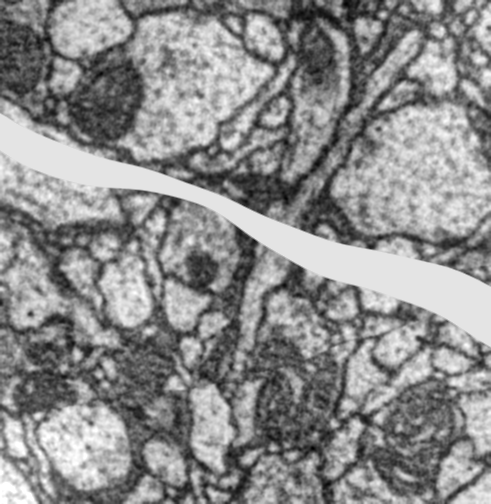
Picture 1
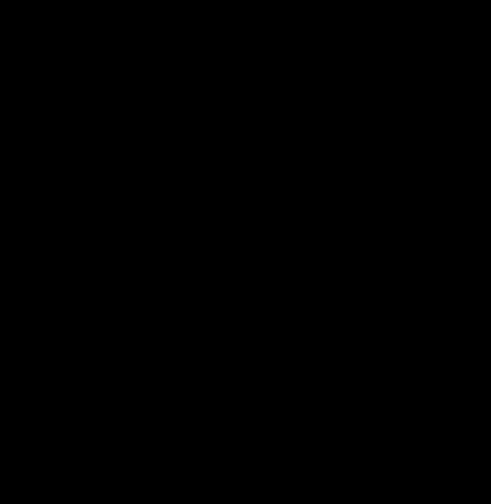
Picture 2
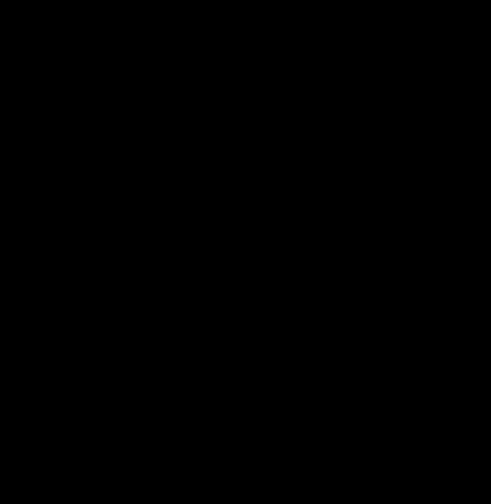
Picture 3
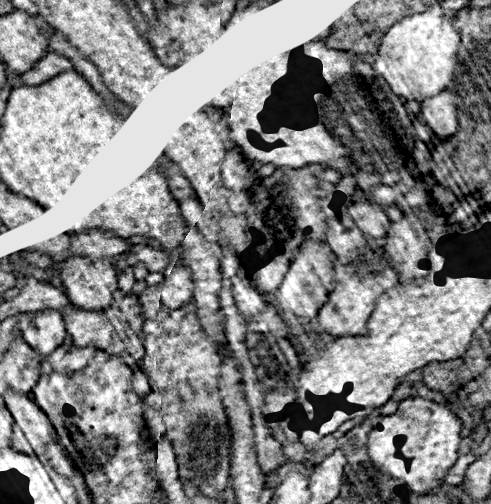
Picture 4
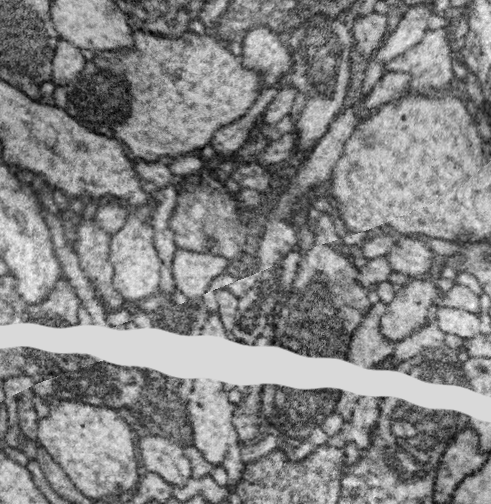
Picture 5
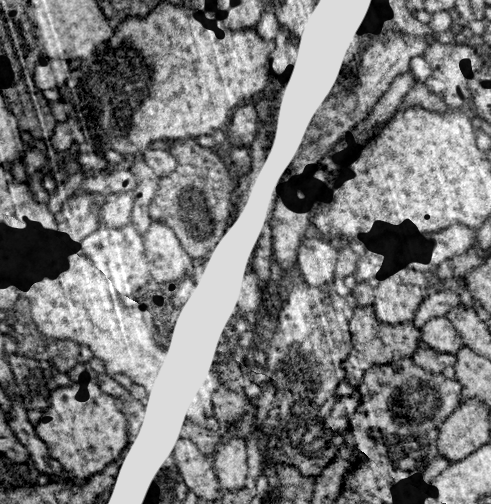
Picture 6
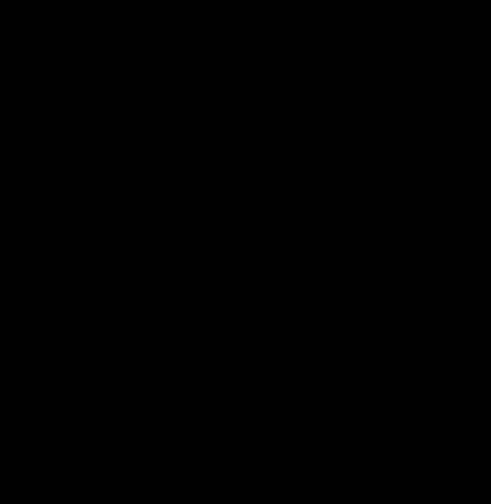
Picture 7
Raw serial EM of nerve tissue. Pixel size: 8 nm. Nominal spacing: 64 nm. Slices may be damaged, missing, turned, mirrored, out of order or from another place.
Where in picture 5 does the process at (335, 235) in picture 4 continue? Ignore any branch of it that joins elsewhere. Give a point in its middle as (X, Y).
(112, 217)

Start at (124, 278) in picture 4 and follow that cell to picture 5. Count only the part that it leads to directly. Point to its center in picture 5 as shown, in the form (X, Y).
(386, 291)

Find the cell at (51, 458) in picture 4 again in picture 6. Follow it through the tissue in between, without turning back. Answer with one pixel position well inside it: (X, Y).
(431, 474)

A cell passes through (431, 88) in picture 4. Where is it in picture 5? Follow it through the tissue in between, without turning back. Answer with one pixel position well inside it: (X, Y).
(86, 19)

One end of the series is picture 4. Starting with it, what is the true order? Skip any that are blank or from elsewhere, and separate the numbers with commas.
4, 6, 1, 5

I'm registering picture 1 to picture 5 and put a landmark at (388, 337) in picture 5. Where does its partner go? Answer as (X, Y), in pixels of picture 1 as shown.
(379, 374)

